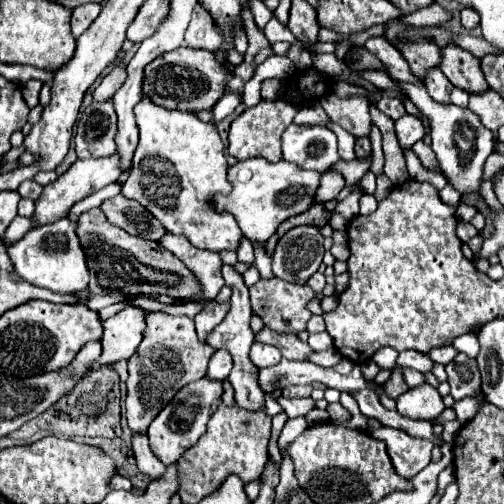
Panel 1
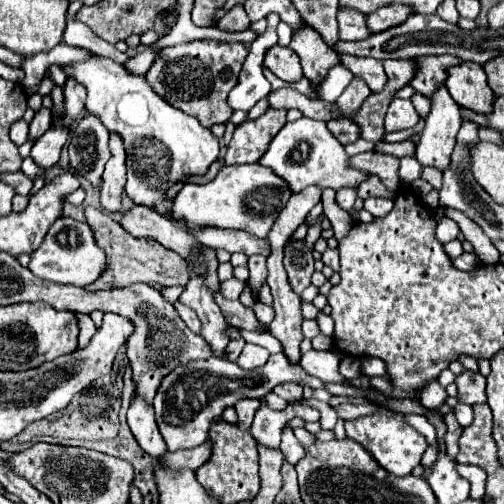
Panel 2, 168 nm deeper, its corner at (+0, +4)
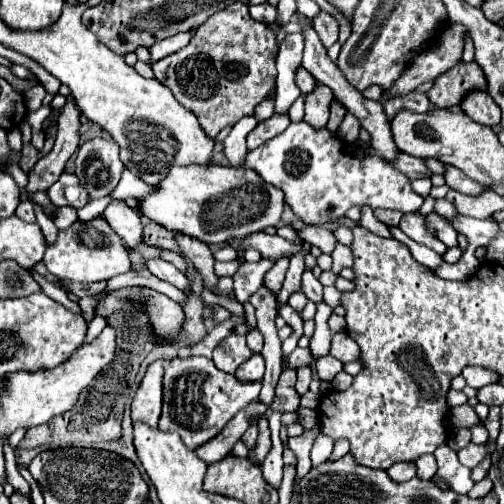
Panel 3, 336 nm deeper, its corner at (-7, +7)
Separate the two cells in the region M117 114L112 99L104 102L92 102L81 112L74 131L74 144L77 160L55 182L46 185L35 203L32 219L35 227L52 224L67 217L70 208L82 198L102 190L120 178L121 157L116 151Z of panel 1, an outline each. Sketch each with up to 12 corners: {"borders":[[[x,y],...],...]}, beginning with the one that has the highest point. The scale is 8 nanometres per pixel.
{"borders":[[[112,99],[92,102],[74,131],[77,158],[116,151]],[[117,152],[77,159],[35,203],[35,227],[120,178]]]}

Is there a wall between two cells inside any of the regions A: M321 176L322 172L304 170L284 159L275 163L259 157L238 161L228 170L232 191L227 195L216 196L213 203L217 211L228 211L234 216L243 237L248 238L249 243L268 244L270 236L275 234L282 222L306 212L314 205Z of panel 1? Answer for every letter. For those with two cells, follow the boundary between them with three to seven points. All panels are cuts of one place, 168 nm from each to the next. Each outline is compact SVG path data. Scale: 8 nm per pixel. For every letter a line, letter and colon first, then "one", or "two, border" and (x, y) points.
A: one

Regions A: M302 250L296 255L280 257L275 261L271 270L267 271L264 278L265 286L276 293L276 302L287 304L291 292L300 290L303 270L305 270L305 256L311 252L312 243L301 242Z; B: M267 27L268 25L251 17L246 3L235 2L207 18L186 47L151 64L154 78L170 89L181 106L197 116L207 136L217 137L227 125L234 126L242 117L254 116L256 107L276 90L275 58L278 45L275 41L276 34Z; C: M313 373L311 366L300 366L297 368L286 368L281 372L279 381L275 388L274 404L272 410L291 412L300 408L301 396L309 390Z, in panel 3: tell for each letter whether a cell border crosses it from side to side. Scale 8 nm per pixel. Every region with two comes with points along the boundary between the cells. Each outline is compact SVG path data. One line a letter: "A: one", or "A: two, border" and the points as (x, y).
A: two, border (290, 258), (284, 276), (277, 294)
B: one
C: two, border (296, 368), (294, 388), (301, 395)

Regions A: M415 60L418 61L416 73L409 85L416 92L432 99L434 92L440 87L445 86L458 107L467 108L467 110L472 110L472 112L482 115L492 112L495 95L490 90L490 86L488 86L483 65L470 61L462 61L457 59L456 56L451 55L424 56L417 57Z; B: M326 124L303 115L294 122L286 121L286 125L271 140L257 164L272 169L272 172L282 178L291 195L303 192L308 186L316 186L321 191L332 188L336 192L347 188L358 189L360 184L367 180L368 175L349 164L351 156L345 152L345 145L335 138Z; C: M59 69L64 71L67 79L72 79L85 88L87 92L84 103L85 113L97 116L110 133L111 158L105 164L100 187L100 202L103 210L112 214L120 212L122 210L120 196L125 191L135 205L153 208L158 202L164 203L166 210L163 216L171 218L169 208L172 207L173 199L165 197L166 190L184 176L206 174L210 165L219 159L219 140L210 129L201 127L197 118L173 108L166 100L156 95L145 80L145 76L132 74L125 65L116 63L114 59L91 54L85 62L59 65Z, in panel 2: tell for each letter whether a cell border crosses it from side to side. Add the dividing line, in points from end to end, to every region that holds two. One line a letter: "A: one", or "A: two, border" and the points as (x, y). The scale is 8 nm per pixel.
A: two, border (463, 61), (447, 70), (447, 77), (444, 81), (445, 85)
B: one
C: two, border (110, 133), (114, 132), (119, 137), (126, 153), (125, 190)

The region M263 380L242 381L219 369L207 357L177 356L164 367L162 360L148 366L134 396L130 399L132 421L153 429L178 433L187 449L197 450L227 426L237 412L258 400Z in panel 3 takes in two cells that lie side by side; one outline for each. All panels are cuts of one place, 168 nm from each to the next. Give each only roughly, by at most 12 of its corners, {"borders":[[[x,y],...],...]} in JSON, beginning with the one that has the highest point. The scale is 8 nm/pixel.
{"borders":[[[207,357],[164,367],[159,429],[197,450],[258,400]],[[164,363],[148,366],[130,399],[132,421],[153,429],[162,412]]]}

